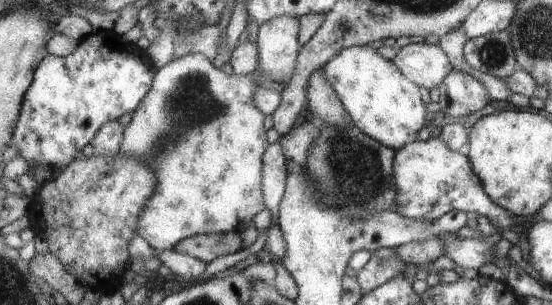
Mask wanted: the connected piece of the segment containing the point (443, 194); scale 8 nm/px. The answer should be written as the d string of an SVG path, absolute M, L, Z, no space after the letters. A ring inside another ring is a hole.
M430 137L426 141L415 141L411 145L396 151L395 161L395 182L397 185L397 196L400 198L397 201L398 215L409 217L409 219L429 219L429 221L441 220L441 217L450 212L475 212L481 217L488 219L498 233L506 230L515 229L515 221L517 215L511 213L507 209L500 207L492 198L485 192L484 183L481 182L479 175L473 170L471 159L466 151L456 151L449 149L449 145L445 145L445 141L440 138Z

